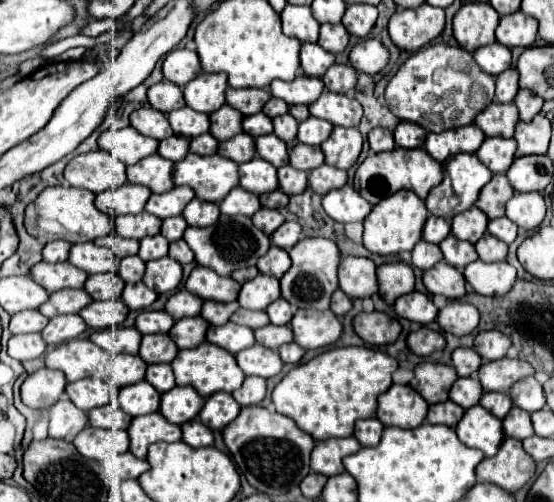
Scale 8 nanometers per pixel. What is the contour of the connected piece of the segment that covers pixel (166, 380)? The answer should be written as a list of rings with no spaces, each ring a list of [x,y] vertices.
[[[151,364],[147,368],[147,374],[145,374],[145,380],[157,390],[157,392],[169,392],[171,388],[175,388],[175,378],[173,378],[173,372],[171,372],[171,366],[169,364]]]

